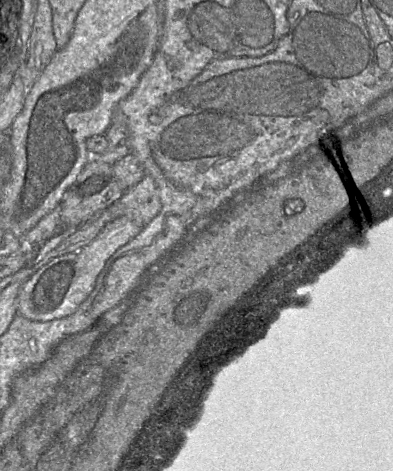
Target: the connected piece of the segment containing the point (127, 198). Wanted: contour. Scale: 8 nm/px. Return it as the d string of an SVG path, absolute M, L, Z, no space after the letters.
M144 174L133 187L124 192L121 198L107 207L109 222L126 217L138 226L144 227L160 211L161 201L154 179Z

